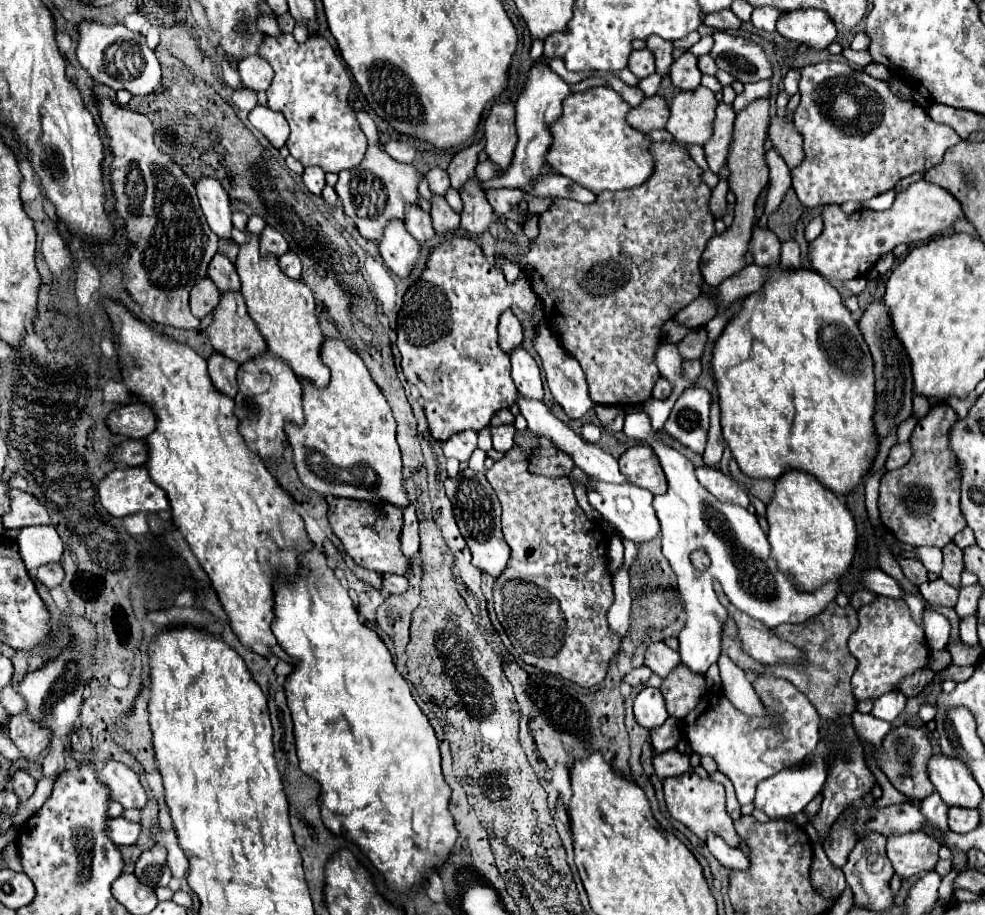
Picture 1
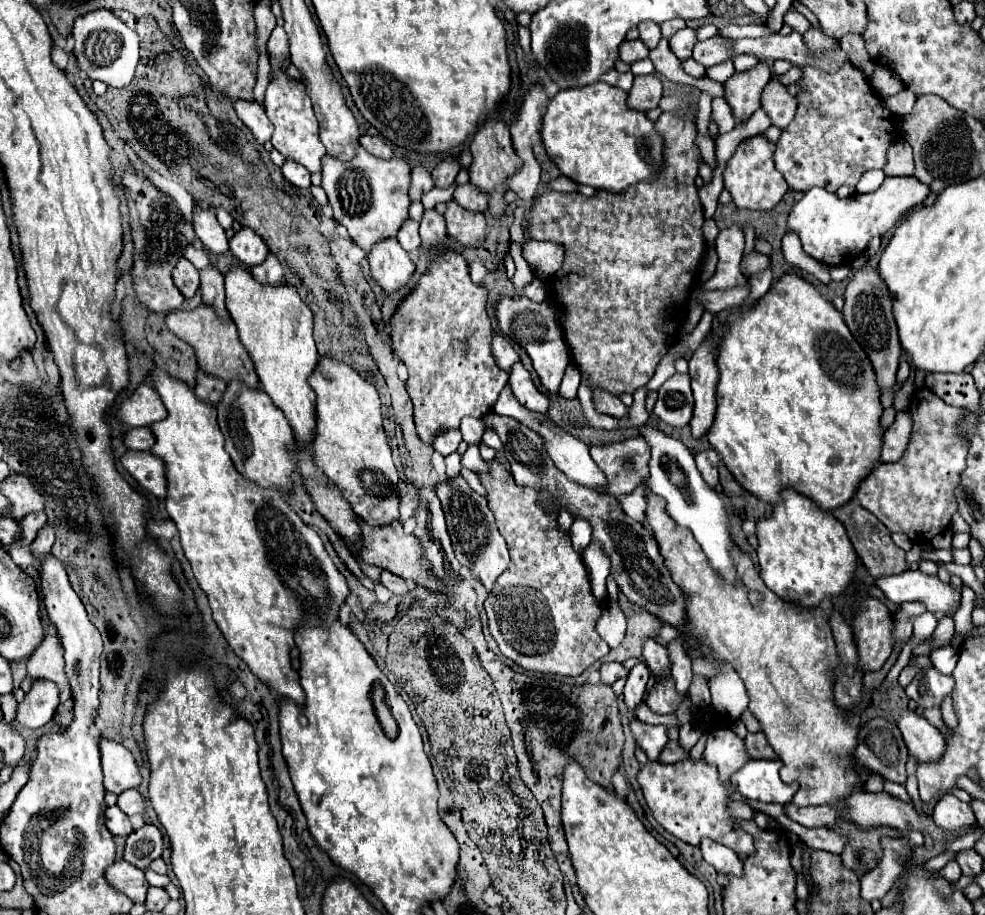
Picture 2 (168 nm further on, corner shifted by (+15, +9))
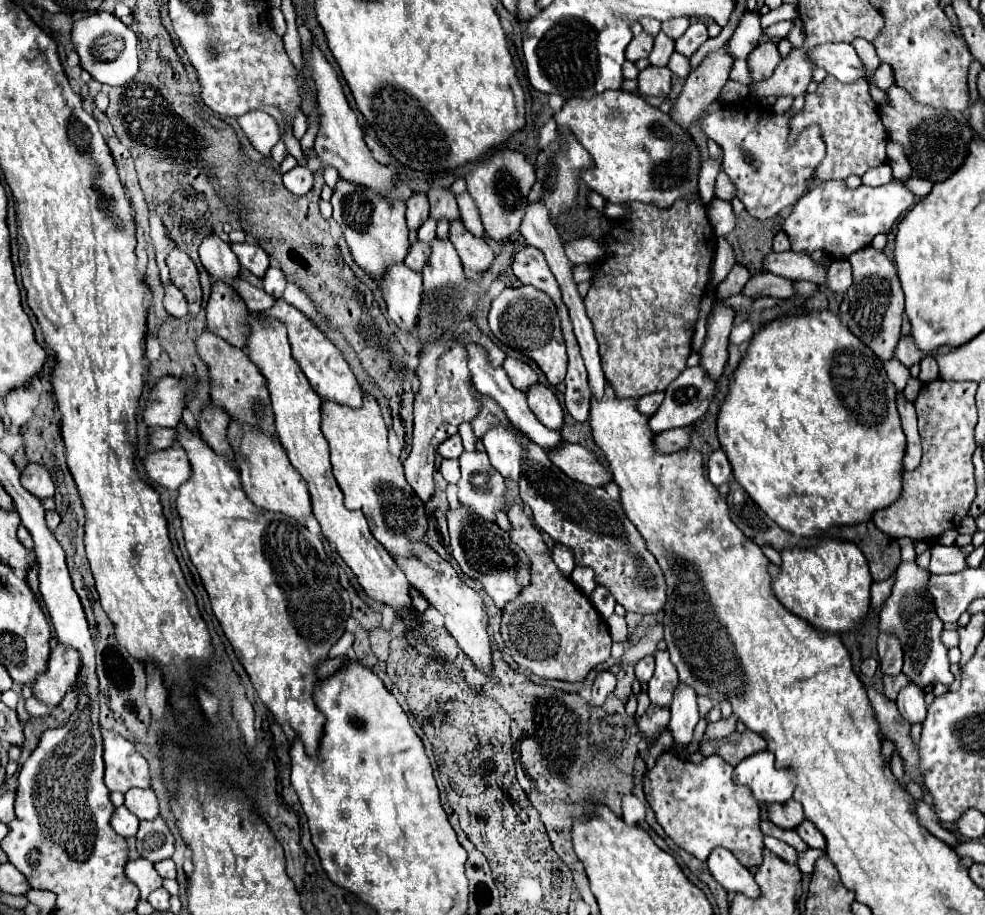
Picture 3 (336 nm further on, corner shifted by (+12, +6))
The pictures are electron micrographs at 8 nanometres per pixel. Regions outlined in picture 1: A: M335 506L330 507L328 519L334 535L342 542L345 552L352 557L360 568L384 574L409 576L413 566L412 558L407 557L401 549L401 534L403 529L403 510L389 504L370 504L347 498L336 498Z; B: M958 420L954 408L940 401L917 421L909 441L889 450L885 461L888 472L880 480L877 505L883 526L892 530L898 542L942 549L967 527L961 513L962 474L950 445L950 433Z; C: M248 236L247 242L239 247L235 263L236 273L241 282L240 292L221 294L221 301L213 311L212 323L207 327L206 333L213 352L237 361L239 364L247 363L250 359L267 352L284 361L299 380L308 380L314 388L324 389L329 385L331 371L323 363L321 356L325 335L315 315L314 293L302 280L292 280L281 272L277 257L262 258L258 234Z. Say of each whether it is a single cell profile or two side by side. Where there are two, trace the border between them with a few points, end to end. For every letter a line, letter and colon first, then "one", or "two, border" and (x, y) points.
A: one
B: two, border (910, 440), (912, 454), (909, 461), (902, 466), (888, 470)
C: two, border (240, 292), (247, 313), (265, 343), (266, 351)

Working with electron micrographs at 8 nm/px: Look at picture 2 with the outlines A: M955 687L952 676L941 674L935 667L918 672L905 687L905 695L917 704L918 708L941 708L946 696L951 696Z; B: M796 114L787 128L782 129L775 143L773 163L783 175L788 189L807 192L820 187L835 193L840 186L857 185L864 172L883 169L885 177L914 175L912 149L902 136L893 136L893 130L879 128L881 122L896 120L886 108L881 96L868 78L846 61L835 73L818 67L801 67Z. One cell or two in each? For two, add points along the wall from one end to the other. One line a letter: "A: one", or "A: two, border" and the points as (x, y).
A: one
B: two, border (895, 137), (886, 151), (886, 162), (882, 168)

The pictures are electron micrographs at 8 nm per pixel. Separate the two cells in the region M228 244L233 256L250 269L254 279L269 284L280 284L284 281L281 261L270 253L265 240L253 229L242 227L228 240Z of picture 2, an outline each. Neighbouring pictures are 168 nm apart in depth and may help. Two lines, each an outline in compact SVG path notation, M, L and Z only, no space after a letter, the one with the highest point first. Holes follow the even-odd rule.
M242 227L228 240L228 244L233 256L248 269L261 264L261 261L270 254L265 240L249 227Z
M272 253L265 257L261 264L257 264L250 268L254 279L261 283L280 284L284 281L284 270L281 261Z

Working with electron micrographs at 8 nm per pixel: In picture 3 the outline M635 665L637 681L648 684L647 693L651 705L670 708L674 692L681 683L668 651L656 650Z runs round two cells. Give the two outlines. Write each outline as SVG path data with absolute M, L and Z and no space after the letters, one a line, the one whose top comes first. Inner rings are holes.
M656 650L654 653L655 671L647 681L648 697L651 705L670 708L676 688L681 685L677 669L674 667L668 651Z
M654 654L646 655L643 659L640 659L636 666L636 676L635 678L640 683L646 683L649 679L652 678L652 674L655 671L655 658Z

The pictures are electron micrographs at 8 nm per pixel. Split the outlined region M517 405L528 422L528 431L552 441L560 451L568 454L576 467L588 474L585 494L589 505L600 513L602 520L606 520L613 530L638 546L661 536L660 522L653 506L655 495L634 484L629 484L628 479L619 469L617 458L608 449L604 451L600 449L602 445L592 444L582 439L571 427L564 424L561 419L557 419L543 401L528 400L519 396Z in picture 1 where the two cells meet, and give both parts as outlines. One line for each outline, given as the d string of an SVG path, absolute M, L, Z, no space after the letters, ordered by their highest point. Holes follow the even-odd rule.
M519 396L517 405L524 419L528 422L527 430L538 437L546 437L552 441L554 446L568 454L573 464L582 469L584 473L593 474L593 477L600 478L601 481L607 481L608 483L629 483L619 469L617 458L608 449L604 451L604 449L600 449L602 445L592 444L582 439L571 427L564 424L561 419L557 419L543 401L528 400Z
M588 474L585 482L588 503L617 533L638 546L661 536L661 526L653 506L654 494L629 483L608 483Z

